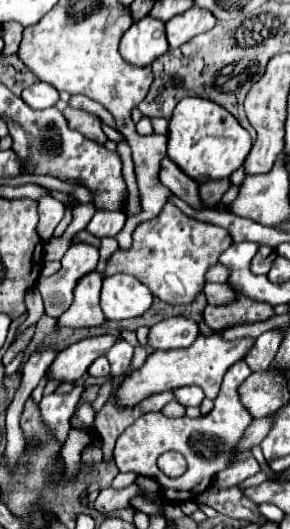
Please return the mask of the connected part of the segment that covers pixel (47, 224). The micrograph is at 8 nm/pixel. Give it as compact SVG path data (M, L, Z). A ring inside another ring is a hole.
M48 196L40 198L38 200L38 216L40 216L40 220L38 220L38 236L44 242L48 242L54 228L56 228L56 224L64 216L64 204L54 200L54 198L48 198Z

